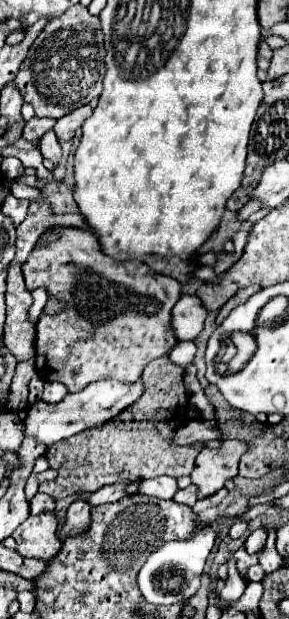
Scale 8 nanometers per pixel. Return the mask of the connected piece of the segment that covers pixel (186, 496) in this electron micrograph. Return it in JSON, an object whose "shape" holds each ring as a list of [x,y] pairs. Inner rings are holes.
{"shape":[[[188,486],[184,490],[178,490],[174,496],[172,496],[174,502],[178,504],[186,504],[186,506],[194,506],[196,502],[196,486]]]}

